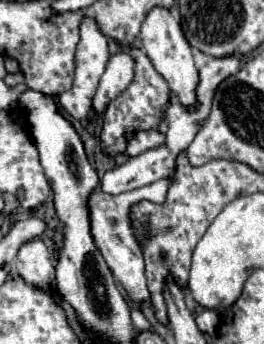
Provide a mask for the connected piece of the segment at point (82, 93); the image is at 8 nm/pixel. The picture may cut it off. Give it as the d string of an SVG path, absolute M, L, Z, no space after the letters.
M84 16L82 22L80 22L80 42L76 46L76 56L74 56L74 62L76 62L76 70L74 70L74 82L72 82L72 88L68 92L62 92L60 96L56 96L58 104L76 120L84 120L88 114L90 114L90 106L92 106L92 94L96 92L96 86L98 86L98 80L106 68L106 62L110 58L110 52L108 52L108 38L102 34L102 30L98 28L98 24Z

